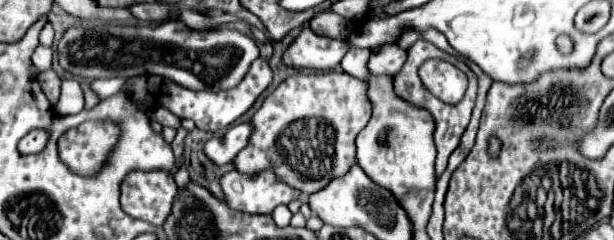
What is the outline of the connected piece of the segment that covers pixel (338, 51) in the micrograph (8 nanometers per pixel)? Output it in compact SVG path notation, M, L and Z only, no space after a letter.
M303 27L299 37L285 51L285 63L289 67L309 67L309 69L337 69L349 43L343 39L331 39L313 33Z

